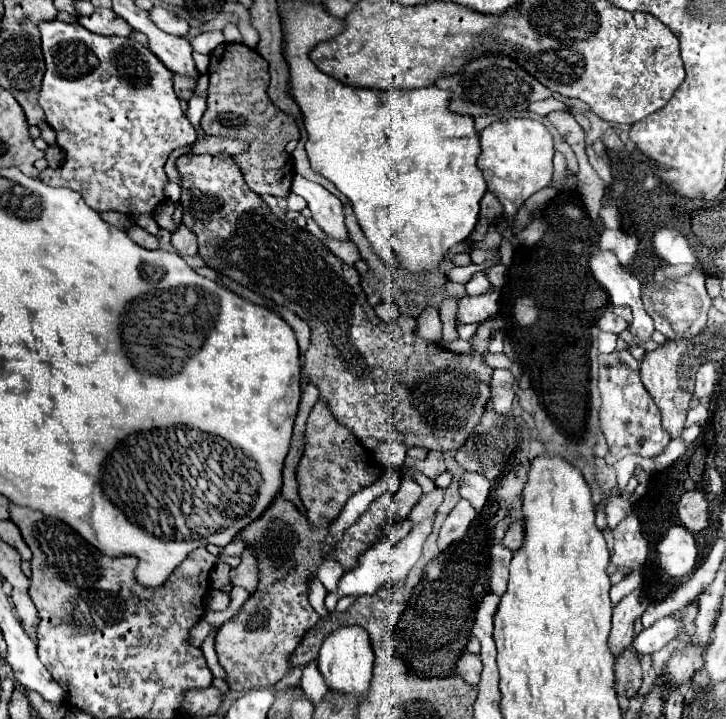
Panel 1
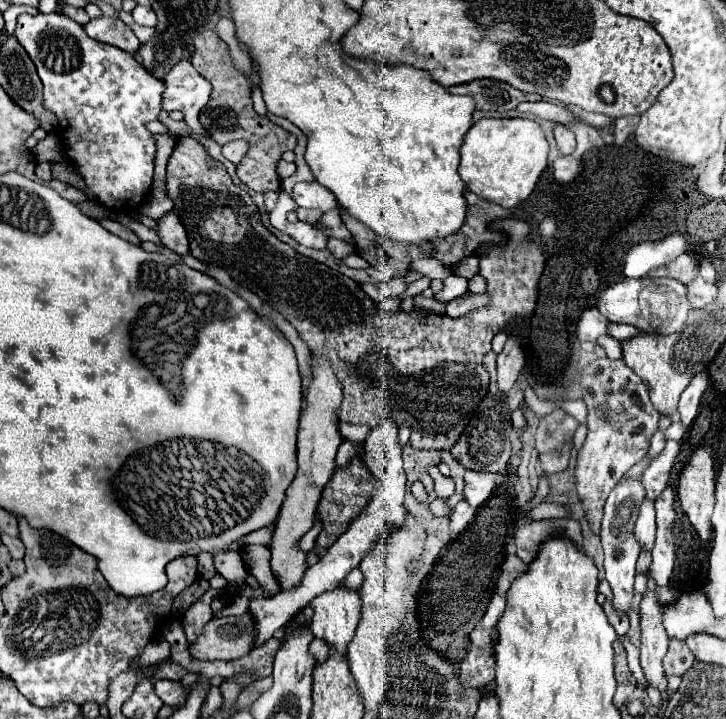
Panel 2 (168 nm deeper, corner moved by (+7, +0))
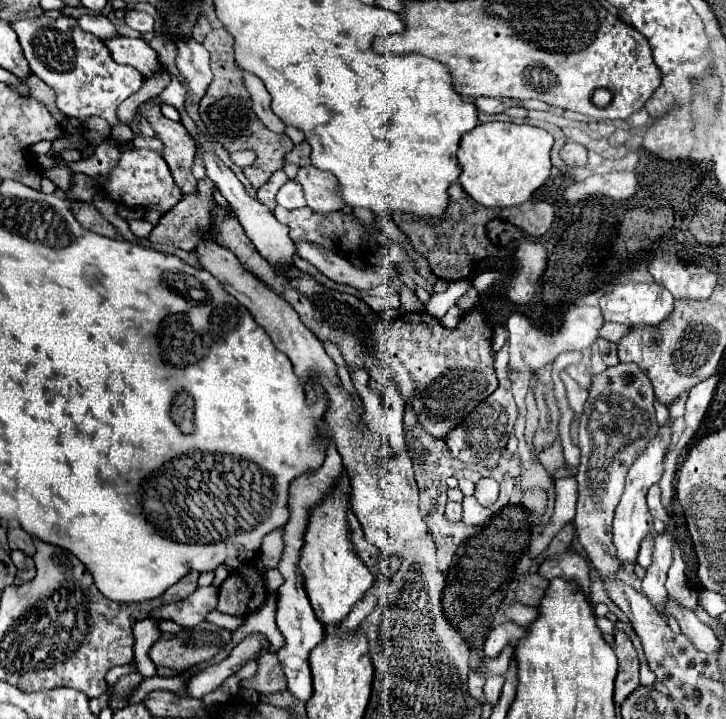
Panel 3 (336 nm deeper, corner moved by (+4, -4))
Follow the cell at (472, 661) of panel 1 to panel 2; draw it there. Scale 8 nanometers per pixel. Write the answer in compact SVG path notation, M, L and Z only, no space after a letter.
M472 646L460 664L460 682L466 688L486 688L494 682L494 650Z

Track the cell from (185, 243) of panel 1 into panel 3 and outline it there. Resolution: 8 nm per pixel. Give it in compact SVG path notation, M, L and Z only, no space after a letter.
M201 180L197 184L197 192L191 196L183 196L175 208L165 212L159 224L151 230L149 240L153 244L171 244L185 252L193 252L199 244L199 236L209 230L213 200L211 180Z

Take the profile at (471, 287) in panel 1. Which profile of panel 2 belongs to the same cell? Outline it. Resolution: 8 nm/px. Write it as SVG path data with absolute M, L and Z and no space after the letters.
M450 274L448 278L444 278L444 290L440 290L440 294L434 294L434 300L448 304L450 300L462 296L468 292L468 280L456 274Z

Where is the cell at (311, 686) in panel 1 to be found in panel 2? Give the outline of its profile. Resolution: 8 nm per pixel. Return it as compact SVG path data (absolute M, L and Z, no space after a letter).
M312 640L310 648L312 648L312 654L316 656L316 662L326 660L331 651L330 646L324 640Z

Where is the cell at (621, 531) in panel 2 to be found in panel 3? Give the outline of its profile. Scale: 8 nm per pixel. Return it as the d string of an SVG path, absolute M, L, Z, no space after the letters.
M659 428L659 434L657 438L653 438L647 448L643 450L643 454L633 462L633 466L629 468L627 472L627 480L625 480L625 492L615 508L615 518L613 518L613 544L615 544L615 550L617 550L617 560L621 564L635 564L637 560L637 554L639 554L639 544L645 536L649 536L649 532L653 530L653 518L649 514L649 508L647 508L647 490L659 482L661 474L663 474L663 456L665 456L665 450L669 446L669 438L671 438L671 430L669 428Z

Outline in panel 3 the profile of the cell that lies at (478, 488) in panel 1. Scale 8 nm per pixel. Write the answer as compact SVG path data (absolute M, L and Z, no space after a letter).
M481 478L475 484L475 498L481 506L491 506L497 502L499 496L499 484L493 478Z

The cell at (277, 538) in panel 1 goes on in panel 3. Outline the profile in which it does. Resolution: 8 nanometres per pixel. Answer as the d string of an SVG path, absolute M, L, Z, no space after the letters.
M203 620L193 628L181 630L179 634L163 634L161 640L153 644L149 656L161 668L169 668L173 672L185 672L193 664L199 664L199 662L205 662L205 660L211 660L213 656L217 656L229 642L231 642L231 630L219 628L219 626Z

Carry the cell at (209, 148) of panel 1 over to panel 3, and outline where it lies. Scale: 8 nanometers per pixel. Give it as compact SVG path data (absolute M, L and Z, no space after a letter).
M243 150L243 152L231 152L231 162L245 168L245 166L251 166L255 162L255 152L251 150Z

